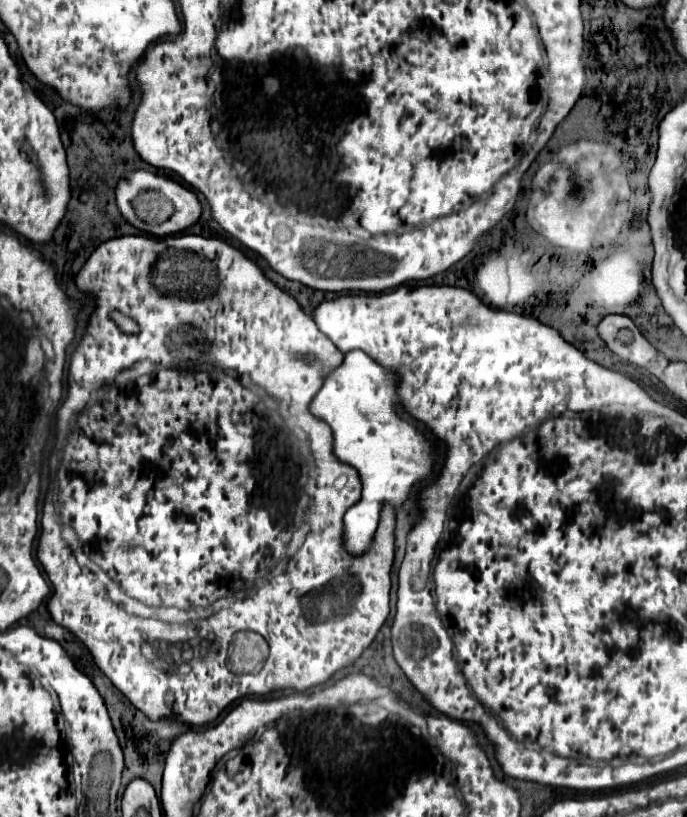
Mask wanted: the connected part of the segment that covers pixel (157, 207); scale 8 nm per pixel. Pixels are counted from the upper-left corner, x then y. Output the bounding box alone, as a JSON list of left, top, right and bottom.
[116,171,202,237]

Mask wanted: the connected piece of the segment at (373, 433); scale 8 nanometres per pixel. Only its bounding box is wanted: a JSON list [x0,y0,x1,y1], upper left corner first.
[310,351,436,555]

